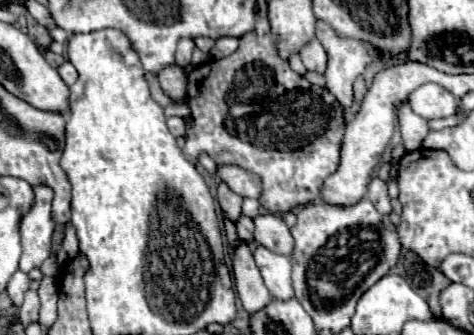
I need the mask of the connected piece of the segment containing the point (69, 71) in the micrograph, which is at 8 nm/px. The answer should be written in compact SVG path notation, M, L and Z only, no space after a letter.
M71 62L61 64L61 66L57 68L57 72L59 72L59 76L63 78L63 82L65 82L67 86L71 86L71 84L77 80L77 70L73 68L73 64L71 64Z

